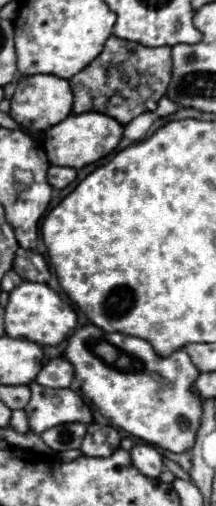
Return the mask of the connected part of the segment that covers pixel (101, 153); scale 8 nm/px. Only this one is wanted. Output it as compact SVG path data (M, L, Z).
M96 112L70 114L66 120L62 120L60 124L52 126L46 132L44 150L52 166L70 166L78 170L86 164L106 158L118 146L120 138L122 138L122 126L114 118L108 118L106 114L96 114Z

